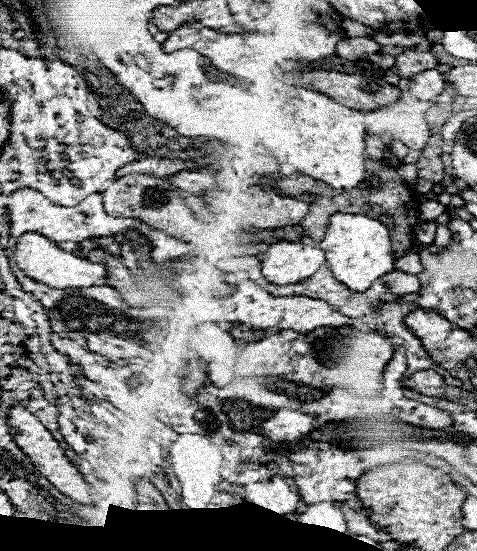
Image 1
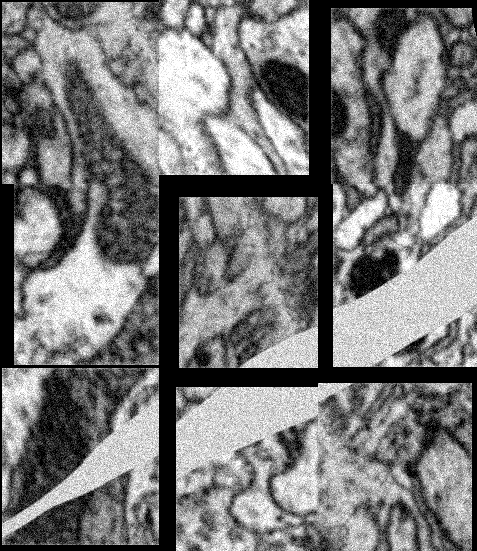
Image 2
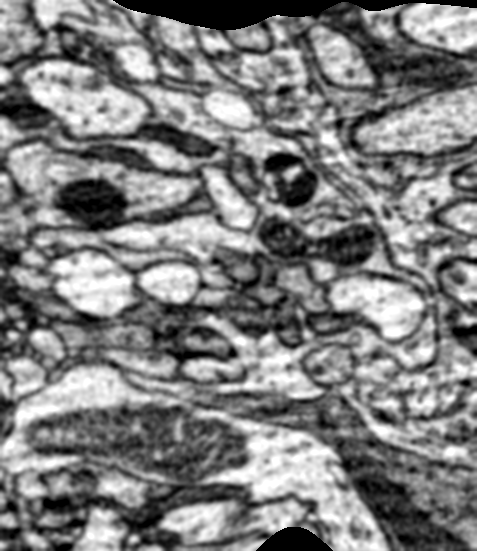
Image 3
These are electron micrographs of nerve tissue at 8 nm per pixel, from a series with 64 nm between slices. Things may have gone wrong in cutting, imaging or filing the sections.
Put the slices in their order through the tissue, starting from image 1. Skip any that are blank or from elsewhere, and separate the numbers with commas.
1, 2, 3

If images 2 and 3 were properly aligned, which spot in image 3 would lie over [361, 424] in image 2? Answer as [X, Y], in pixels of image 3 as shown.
[369, 208]

